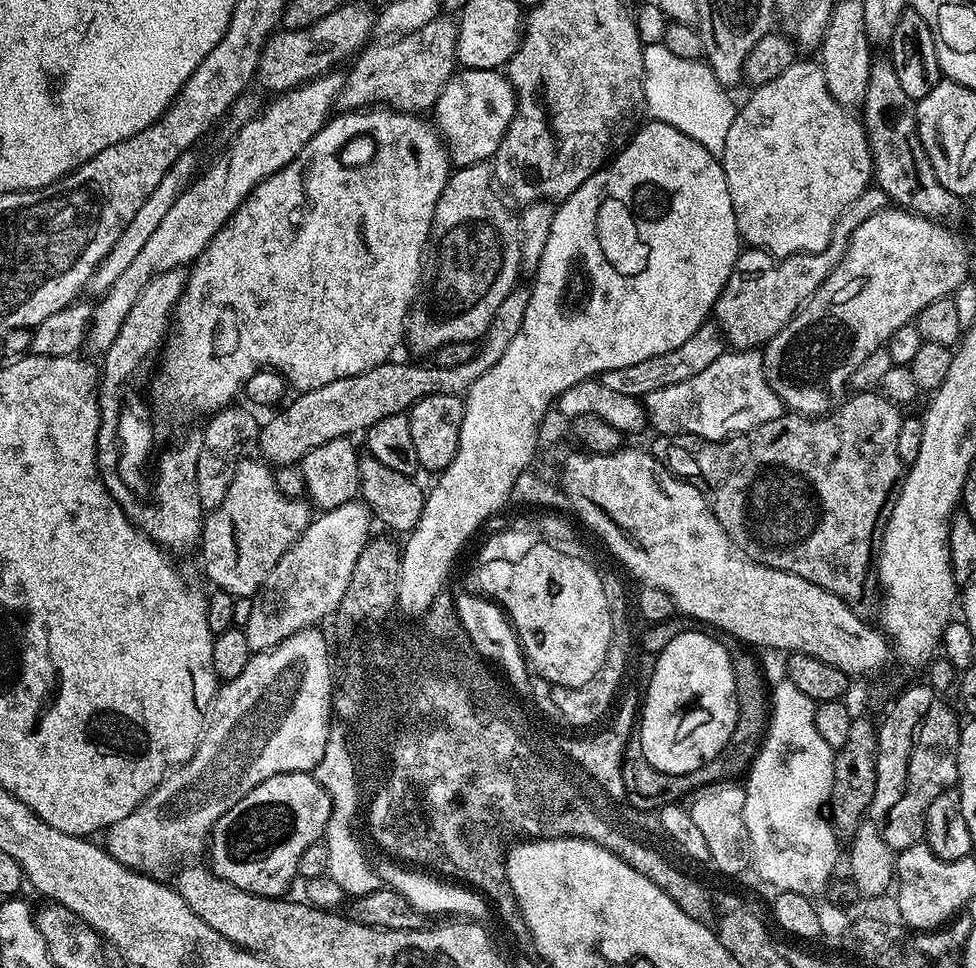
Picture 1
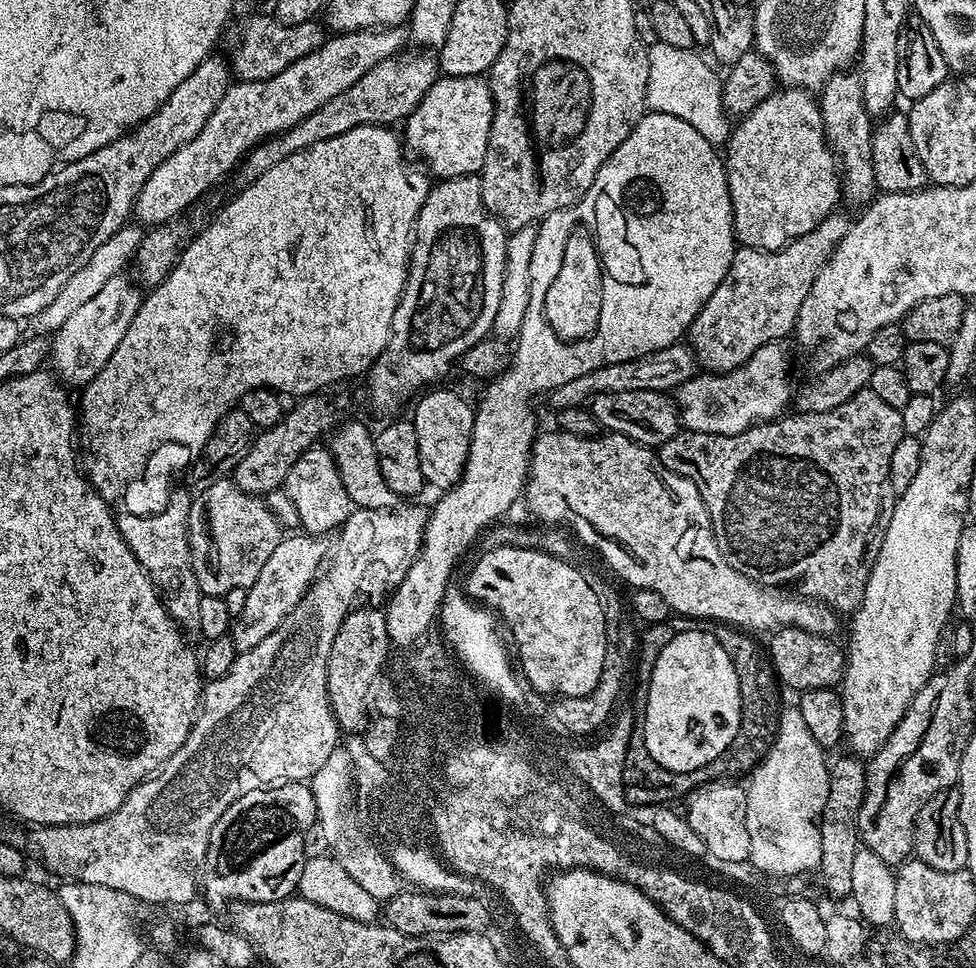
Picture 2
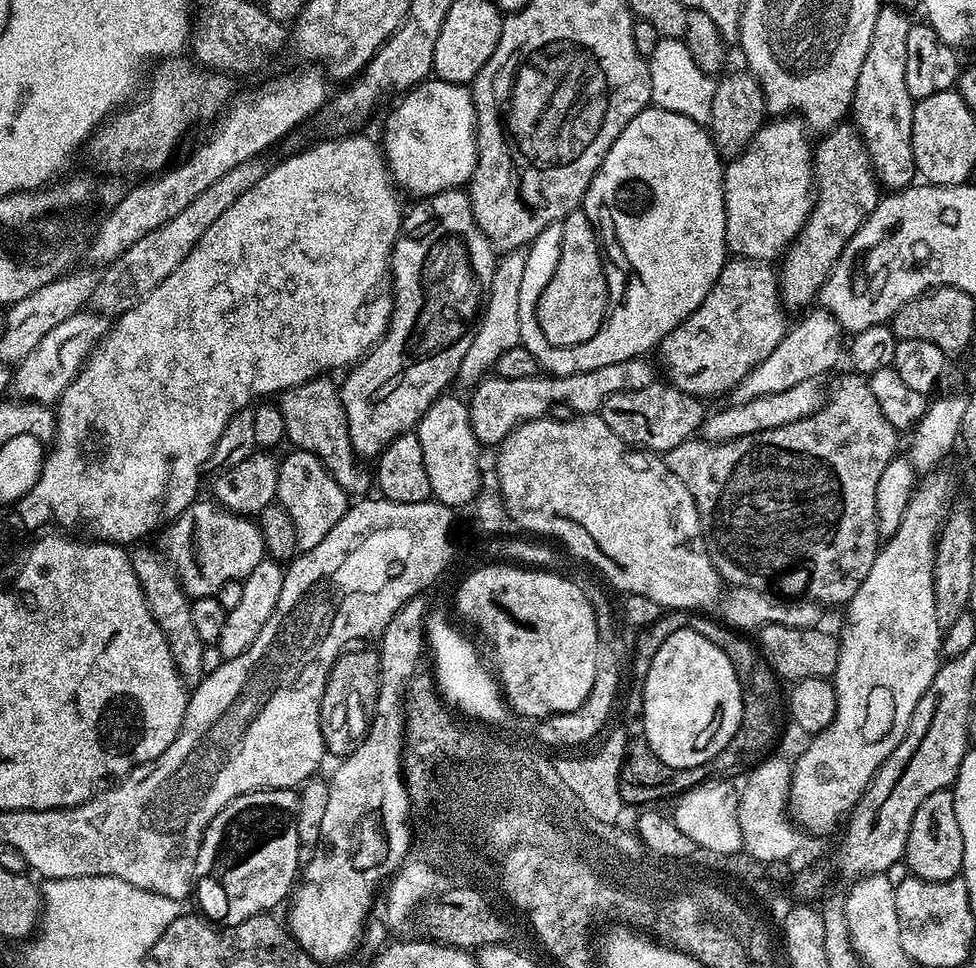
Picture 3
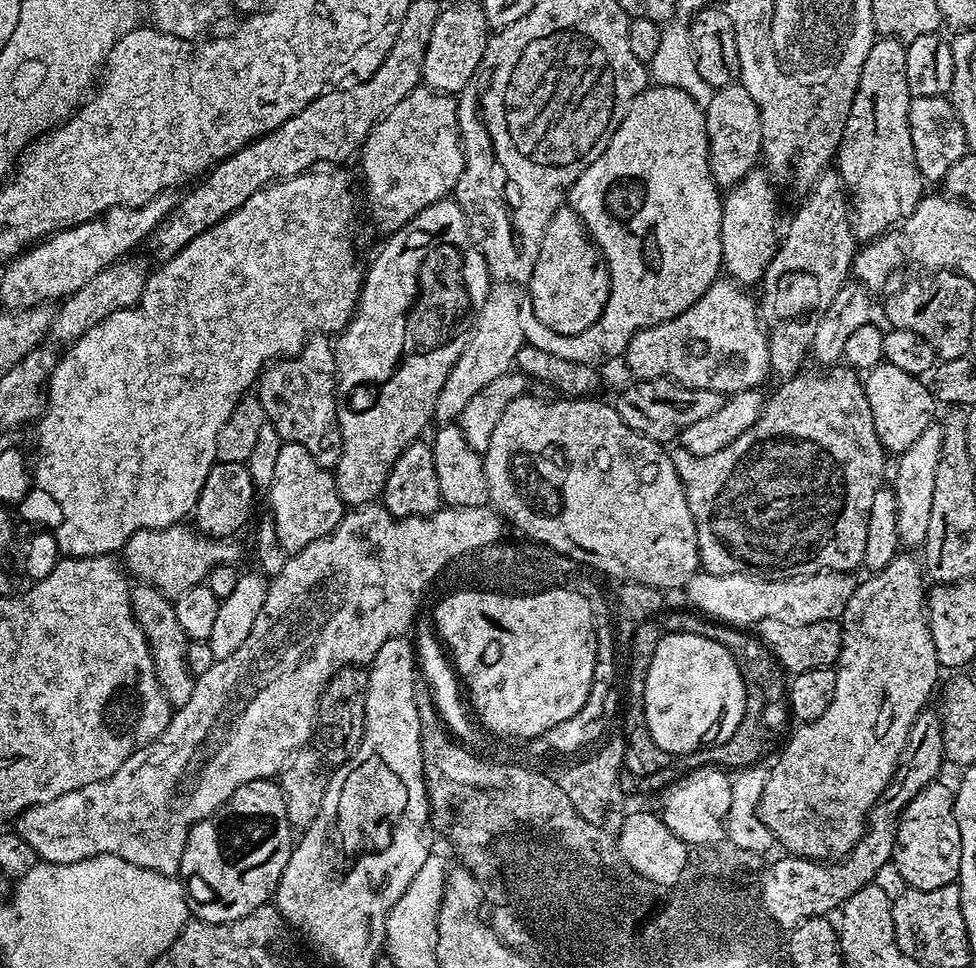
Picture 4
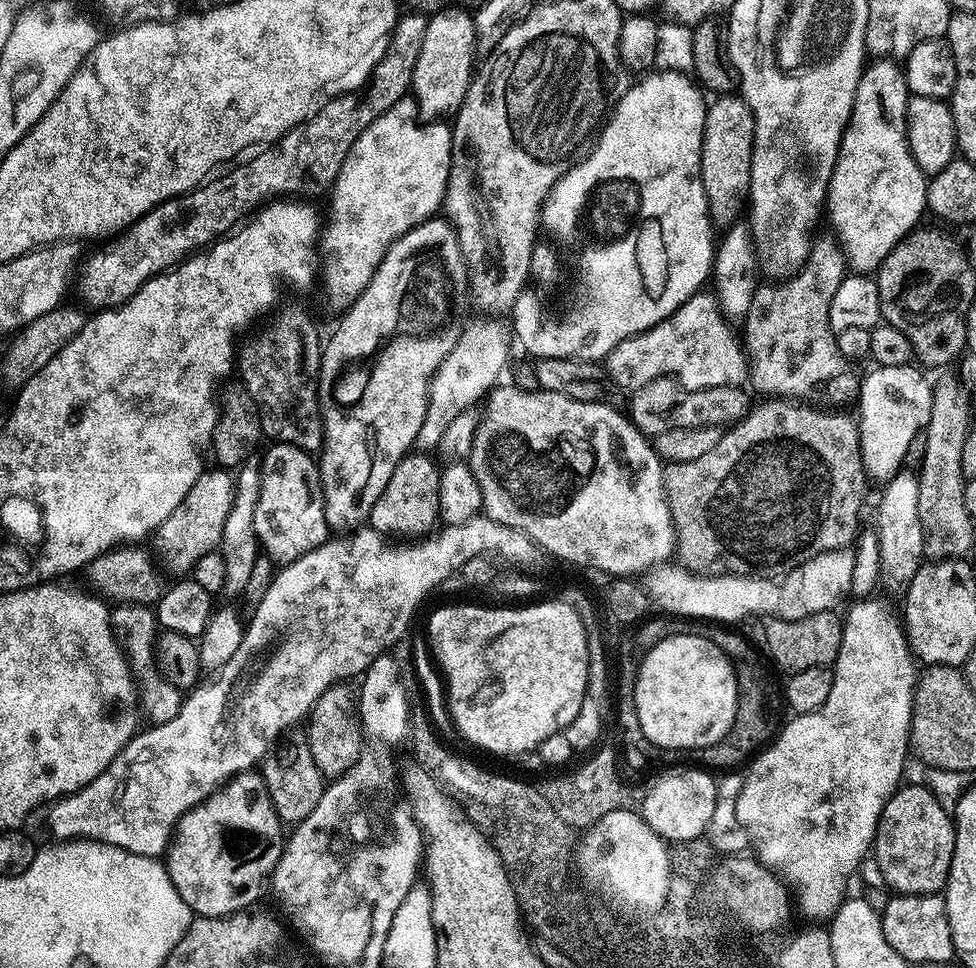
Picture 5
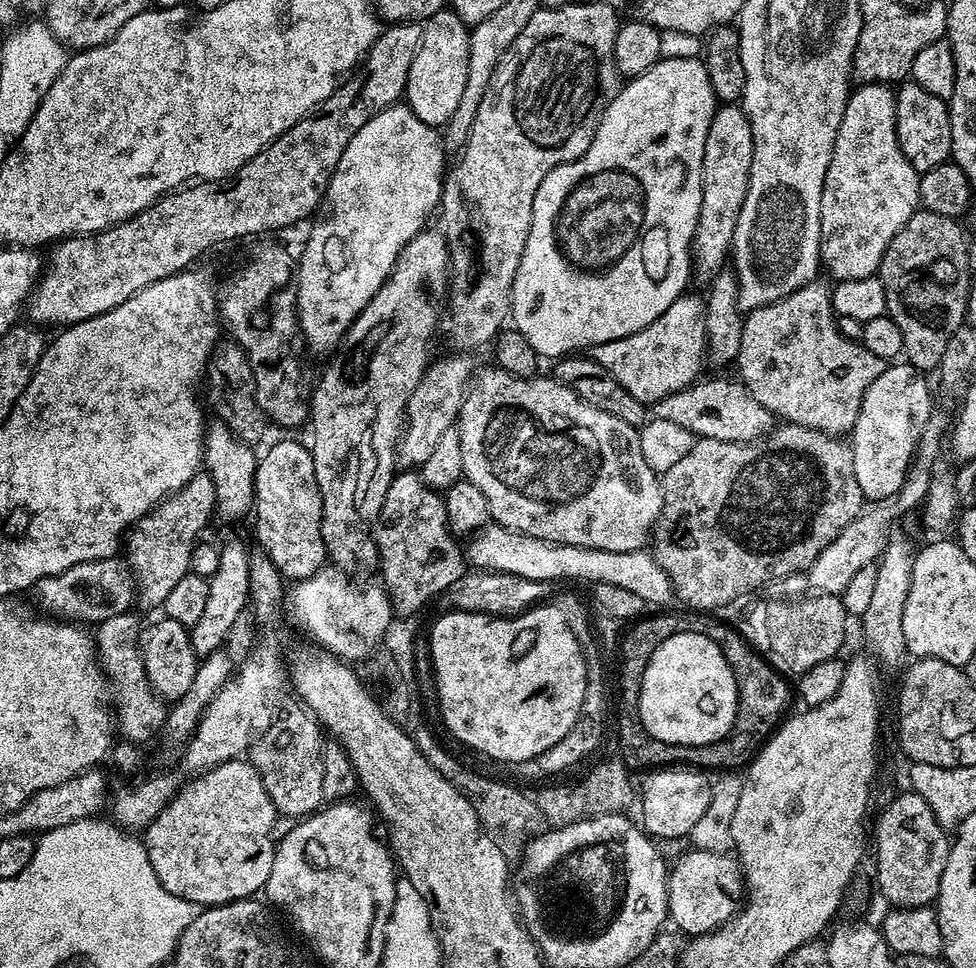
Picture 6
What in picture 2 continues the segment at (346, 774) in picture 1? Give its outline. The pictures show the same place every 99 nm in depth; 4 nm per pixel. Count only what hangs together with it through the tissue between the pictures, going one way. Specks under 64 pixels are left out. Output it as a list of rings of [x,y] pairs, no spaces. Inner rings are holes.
[[[344,750],[332,752],[331,757],[316,771],[310,787],[315,796],[317,817],[326,826],[327,842],[330,854],[336,859],[342,869],[346,870],[362,888],[374,896],[378,901],[386,902],[396,896],[402,886],[401,877],[379,845],[361,828],[350,822],[350,814],[344,810],[347,802],[352,798],[353,763],[349,753]]]

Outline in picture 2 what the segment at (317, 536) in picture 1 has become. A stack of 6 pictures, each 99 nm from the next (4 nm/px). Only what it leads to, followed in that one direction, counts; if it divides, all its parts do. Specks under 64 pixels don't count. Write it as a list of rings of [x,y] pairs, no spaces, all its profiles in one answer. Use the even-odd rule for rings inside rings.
[[[288,534],[281,538],[278,546],[274,546],[274,554],[270,554],[266,566],[262,566],[262,574],[258,574],[258,578],[254,578],[247,589],[246,606],[242,614],[233,619],[230,635],[237,653],[258,646],[262,638],[274,634],[274,630],[278,630],[280,623],[292,613],[294,606],[298,606],[325,563],[324,542],[311,534]]]

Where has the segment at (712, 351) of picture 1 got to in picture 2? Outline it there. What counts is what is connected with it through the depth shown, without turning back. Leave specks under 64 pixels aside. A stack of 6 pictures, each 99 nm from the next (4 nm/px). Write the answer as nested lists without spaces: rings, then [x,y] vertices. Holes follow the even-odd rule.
[[[677,342],[633,360],[604,364],[598,370],[590,370],[590,374],[582,374],[582,378],[570,378],[570,382],[558,386],[550,393],[550,400],[552,400],[553,409],[559,410],[587,405],[592,397],[603,392],[654,390],[655,392],[671,393],[681,388],[687,380],[691,380],[693,376],[697,375],[697,372],[696,353],[687,343]]]

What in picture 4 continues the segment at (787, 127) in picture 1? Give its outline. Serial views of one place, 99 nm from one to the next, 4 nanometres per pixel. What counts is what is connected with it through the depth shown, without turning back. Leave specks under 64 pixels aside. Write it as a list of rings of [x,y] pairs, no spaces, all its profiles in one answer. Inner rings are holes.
[[[753,170],[746,178],[739,180],[734,187],[727,189],[722,200],[722,222],[720,223],[720,245],[722,254],[720,262],[727,279],[741,285],[759,285],[763,281],[766,270],[774,258],[778,247],[778,228],[776,232],[776,188],[773,177],[764,170]]]

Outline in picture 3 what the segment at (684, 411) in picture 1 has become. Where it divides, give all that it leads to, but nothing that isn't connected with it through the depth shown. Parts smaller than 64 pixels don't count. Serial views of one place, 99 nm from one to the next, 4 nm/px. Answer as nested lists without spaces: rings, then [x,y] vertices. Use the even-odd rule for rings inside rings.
[[[816,306],[805,311],[801,316],[804,317],[797,324],[793,323],[784,333],[782,342],[778,342],[778,346],[770,350],[770,358],[754,366],[754,370],[750,370],[746,378],[742,378],[740,385],[732,389],[730,396],[733,401],[750,402],[750,398],[755,396],[790,390],[790,386],[798,386],[798,382],[802,382],[805,378],[828,374],[828,371],[842,360],[842,340],[840,344],[842,329],[827,308]]]

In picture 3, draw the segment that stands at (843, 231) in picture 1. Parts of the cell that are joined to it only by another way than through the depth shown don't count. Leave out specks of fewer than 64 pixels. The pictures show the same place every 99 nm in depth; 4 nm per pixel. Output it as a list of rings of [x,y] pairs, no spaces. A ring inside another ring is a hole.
[[[729,259],[702,306],[666,334],[658,346],[659,363],[662,368],[664,363],[667,379],[673,386],[692,396],[709,398],[731,393],[782,342],[790,327],[784,315],[777,269],[755,260]]]

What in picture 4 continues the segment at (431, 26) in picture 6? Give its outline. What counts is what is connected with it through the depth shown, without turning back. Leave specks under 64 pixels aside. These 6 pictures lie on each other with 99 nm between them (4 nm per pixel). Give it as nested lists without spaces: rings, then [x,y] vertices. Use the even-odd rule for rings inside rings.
[[[479,3],[452,4],[441,11],[440,17],[434,22],[434,31],[430,34],[430,46],[426,46],[426,58],[422,62],[423,83],[433,92],[459,94],[472,80],[474,70],[478,70],[478,62],[482,62],[484,51],[488,49],[490,29],[486,22],[486,14]]]

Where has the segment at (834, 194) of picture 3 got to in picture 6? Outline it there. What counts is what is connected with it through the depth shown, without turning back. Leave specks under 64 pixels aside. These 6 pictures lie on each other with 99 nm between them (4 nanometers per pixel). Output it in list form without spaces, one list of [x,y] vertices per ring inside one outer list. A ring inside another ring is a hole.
[[[820,278],[812,280],[806,286],[802,286],[796,290],[794,294],[790,294],[778,302],[767,304],[761,308],[756,308],[753,312],[747,313],[747,315],[744,316],[742,346],[740,347],[739,354],[736,355],[735,363],[737,365],[740,364],[741,377],[739,376],[739,379],[742,381],[744,387],[748,389],[748,393],[750,393],[759,404],[766,406],[766,410],[771,412],[773,417],[780,419],[781,416],[782,419],[789,420],[789,425],[795,426],[801,424],[807,428],[825,432],[827,436],[840,438],[845,434],[851,433],[854,422],[860,417],[860,407],[864,401],[864,392],[870,386],[870,382],[874,382],[874,378],[878,378],[878,374],[884,372],[886,361],[882,358],[878,358],[878,354],[870,354],[870,350],[866,350],[863,344],[846,338],[840,333],[838,317],[836,313],[832,311],[832,293],[829,285],[824,285],[822,280],[823,279]]]

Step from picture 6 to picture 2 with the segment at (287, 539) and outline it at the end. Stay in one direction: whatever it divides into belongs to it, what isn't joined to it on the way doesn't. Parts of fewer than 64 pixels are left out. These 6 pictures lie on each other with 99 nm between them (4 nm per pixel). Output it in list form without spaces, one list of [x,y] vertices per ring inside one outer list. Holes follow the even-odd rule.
[[[324,446],[307,448],[302,458],[298,458],[294,466],[290,466],[290,474],[284,479],[282,487],[289,492],[295,509],[298,510],[300,528],[317,538],[323,537],[323,532],[334,532],[343,526],[354,510],[350,495],[339,476],[335,459]]]

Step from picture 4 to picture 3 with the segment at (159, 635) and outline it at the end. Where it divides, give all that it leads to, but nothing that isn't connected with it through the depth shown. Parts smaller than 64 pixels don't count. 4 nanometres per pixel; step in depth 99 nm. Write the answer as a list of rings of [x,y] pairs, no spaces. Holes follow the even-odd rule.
[[[139,548],[135,549],[137,552],[131,553],[132,565],[134,566],[134,574],[140,579],[140,584],[144,588],[148,609],[158,622],[158,626],[164,631],[164,637],[168,639],[178,674],[184,679],[185,685],[195,686],[204,676],[203,652],[205,645],[202,638],[198,638],[194,622],[190,619],[192,600],[179,583],[174,582],[173,577],[166,571],[165,561],[159,555],[156,557],[148,548]]]

